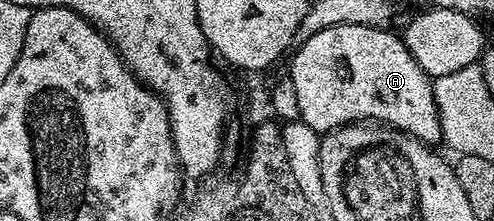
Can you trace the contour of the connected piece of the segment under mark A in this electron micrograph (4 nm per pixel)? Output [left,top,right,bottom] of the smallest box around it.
[290,23,441,145]

